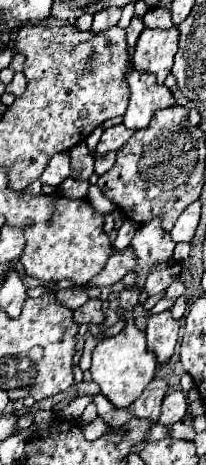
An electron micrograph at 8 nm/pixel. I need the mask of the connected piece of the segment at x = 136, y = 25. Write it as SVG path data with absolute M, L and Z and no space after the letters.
M133 17L131 19L131 25L127 27L127 43L129 43L129 53L133 53L133 47L135 47L135 41L139 37L139 33L145 29L143 25L143 19L141 17Z

